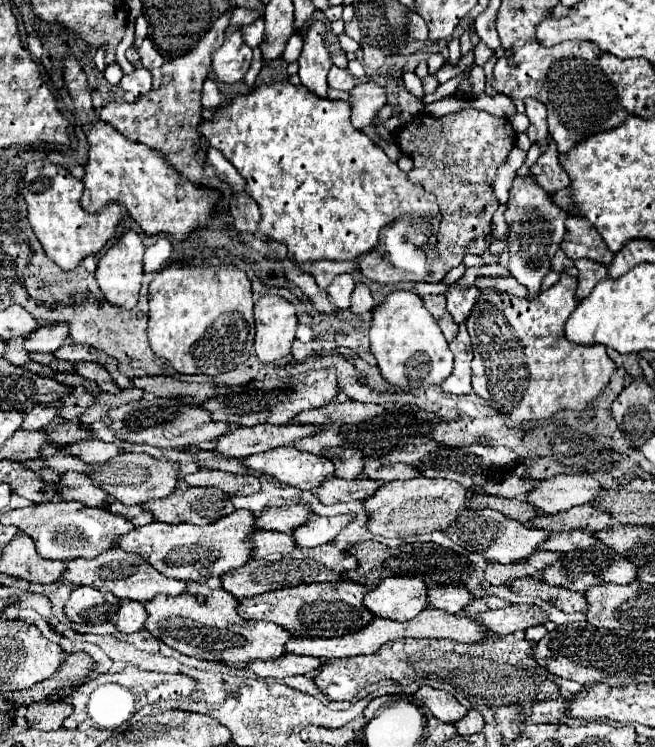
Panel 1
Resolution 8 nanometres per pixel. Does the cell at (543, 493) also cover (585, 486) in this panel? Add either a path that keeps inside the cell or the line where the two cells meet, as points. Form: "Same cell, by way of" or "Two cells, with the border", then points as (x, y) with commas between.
Same cell, by way of (546, 494)

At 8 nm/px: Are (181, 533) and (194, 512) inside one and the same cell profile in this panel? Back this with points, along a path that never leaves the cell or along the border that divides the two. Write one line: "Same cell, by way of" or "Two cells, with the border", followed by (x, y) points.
Two cells, with the border (154, 521), (163, 522), (166, 524), (186, 523), (195, 525), (206, 525), (211, 524), (212, 522), (217, 522), (220, 518), (233, 514), (235, 510)

